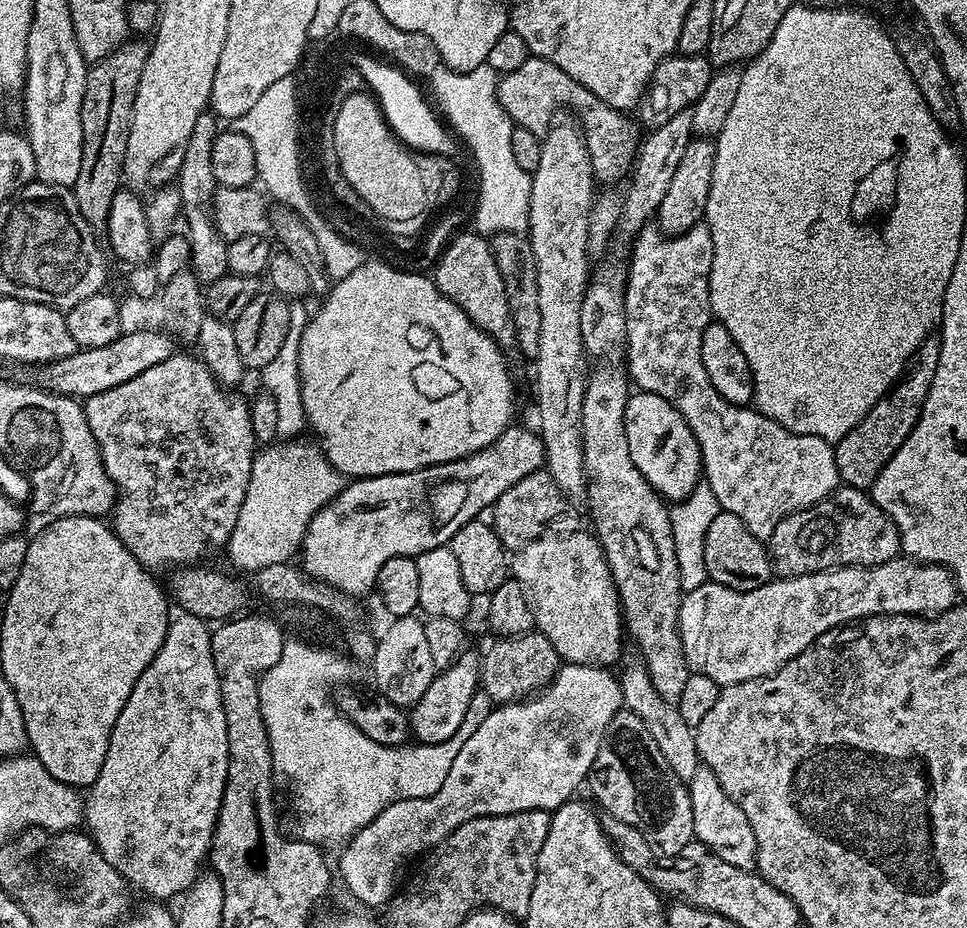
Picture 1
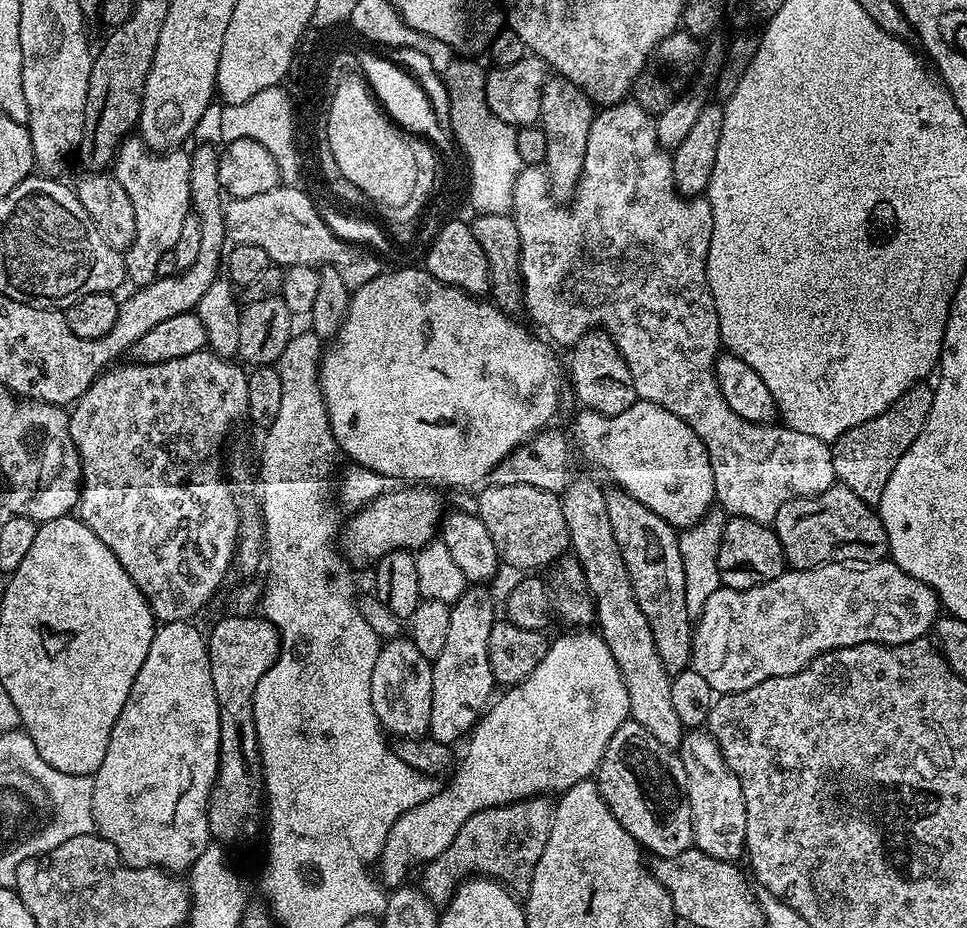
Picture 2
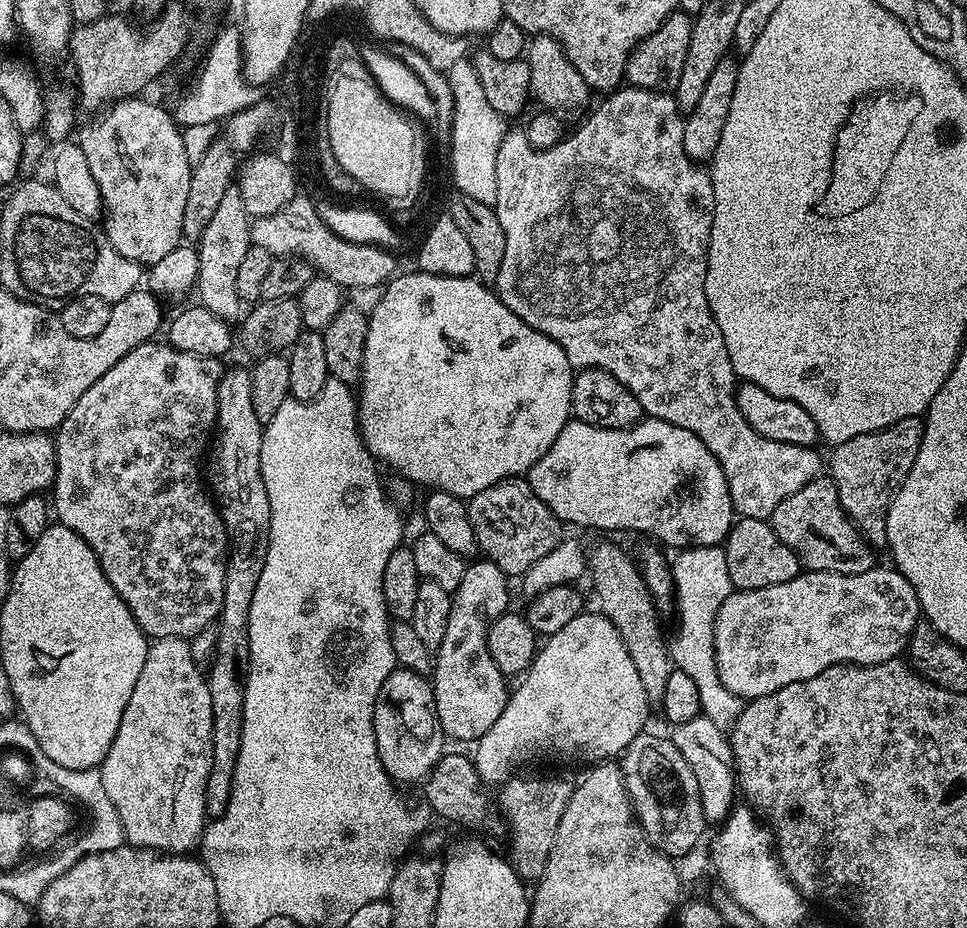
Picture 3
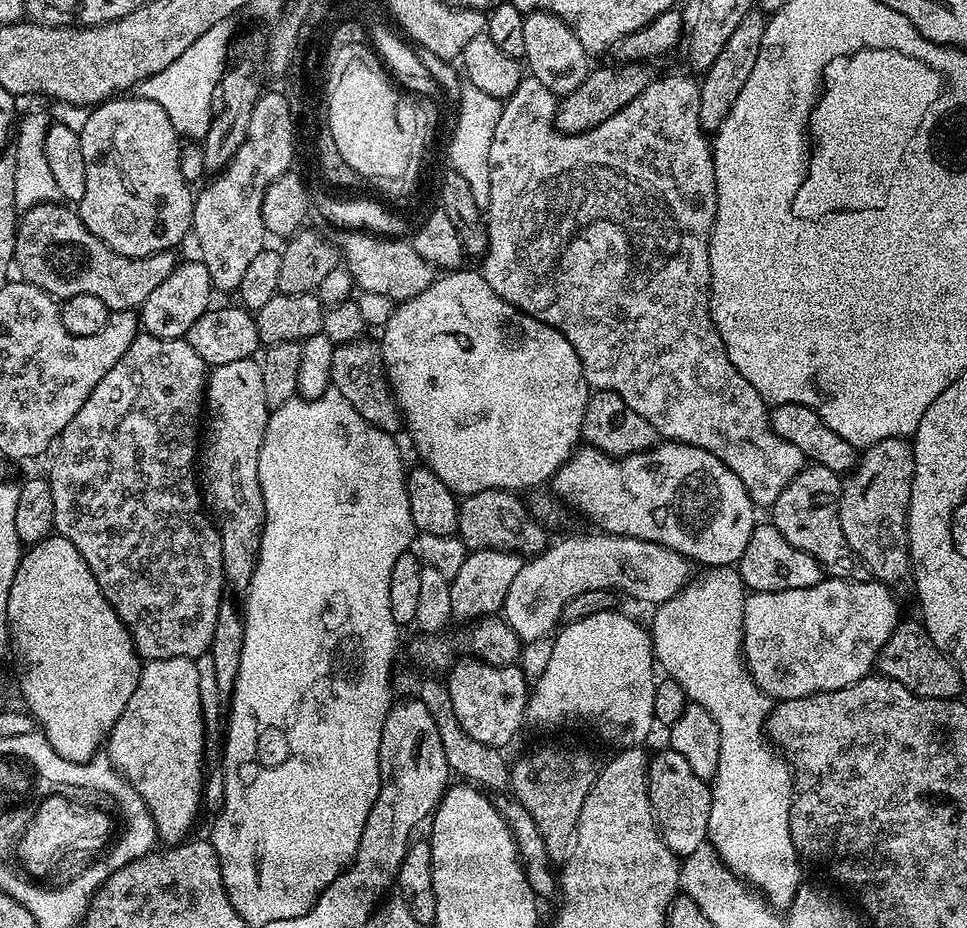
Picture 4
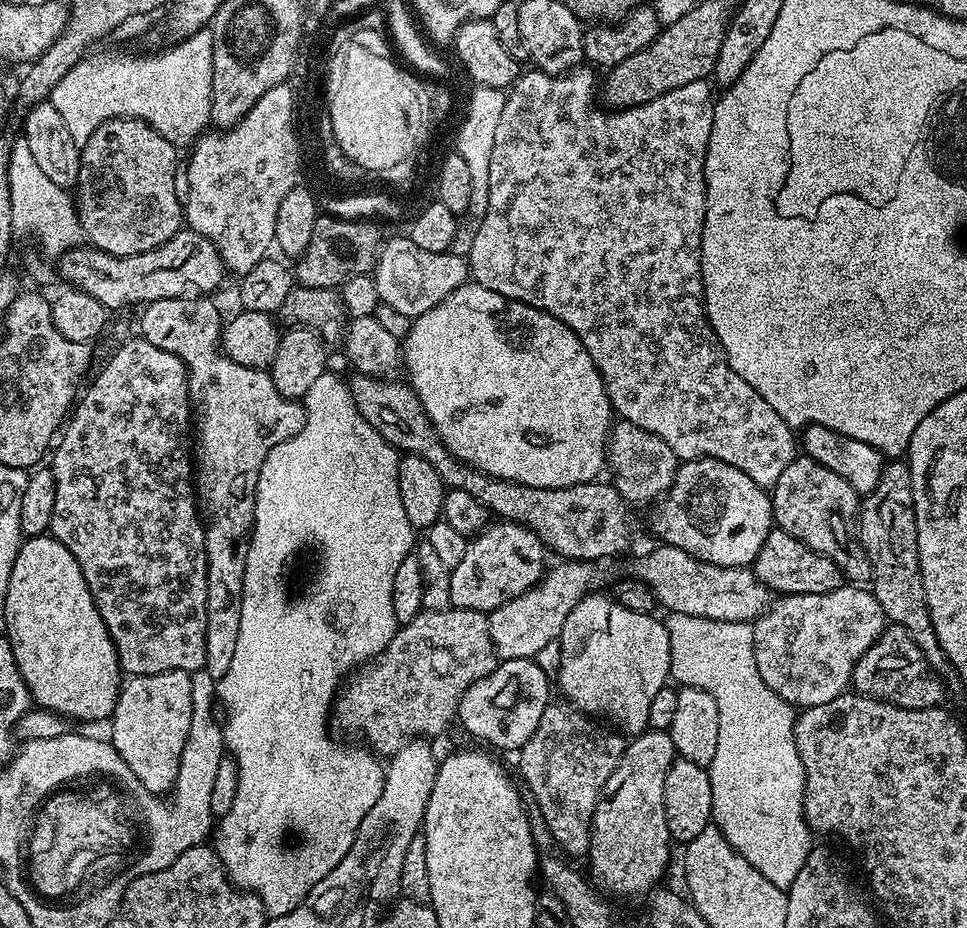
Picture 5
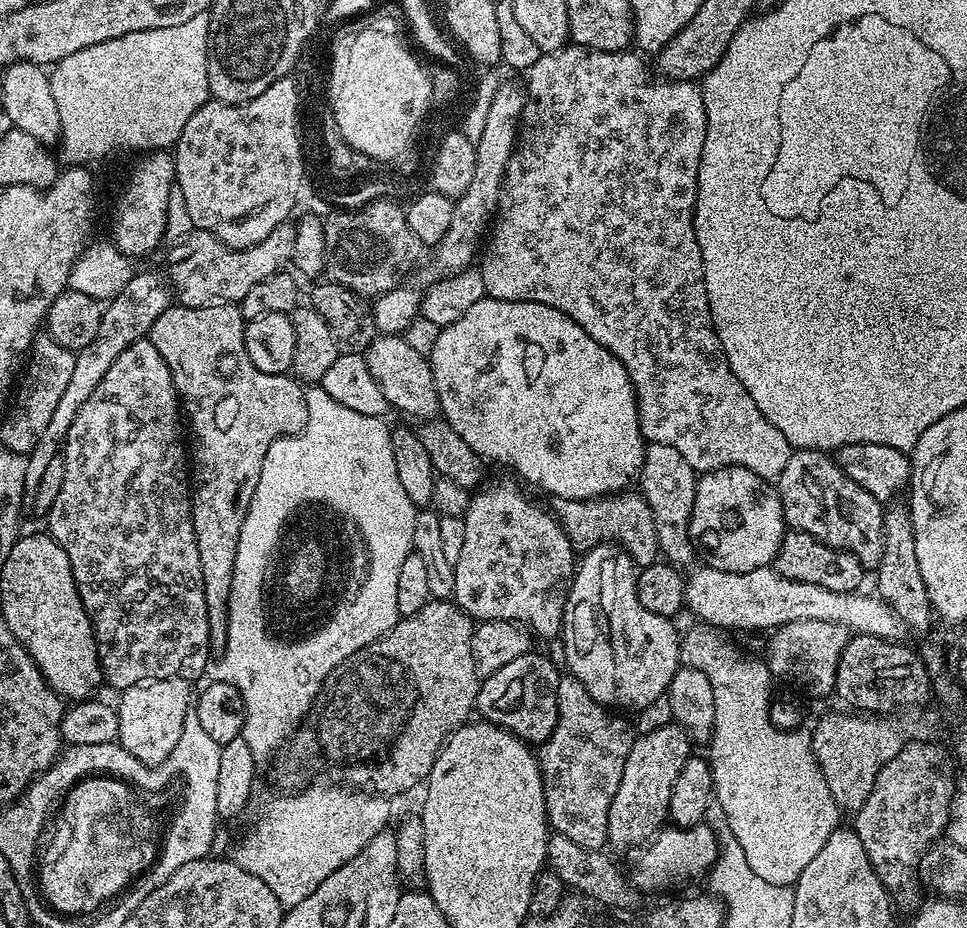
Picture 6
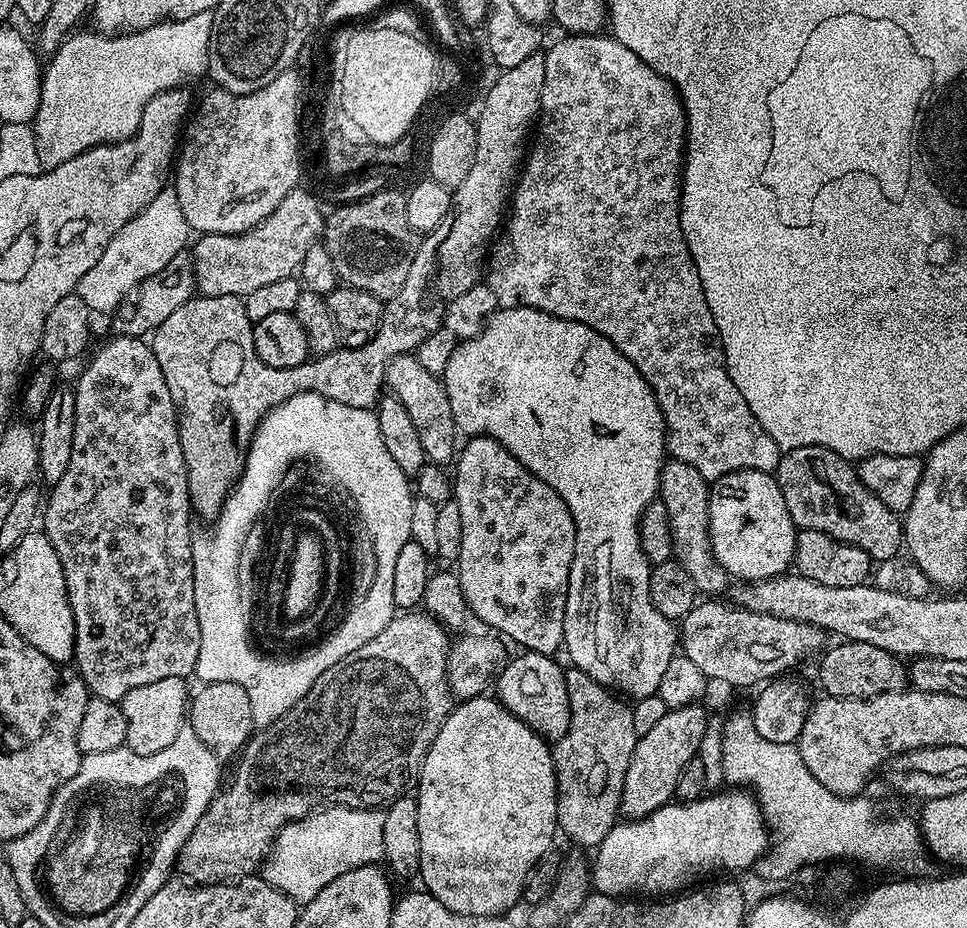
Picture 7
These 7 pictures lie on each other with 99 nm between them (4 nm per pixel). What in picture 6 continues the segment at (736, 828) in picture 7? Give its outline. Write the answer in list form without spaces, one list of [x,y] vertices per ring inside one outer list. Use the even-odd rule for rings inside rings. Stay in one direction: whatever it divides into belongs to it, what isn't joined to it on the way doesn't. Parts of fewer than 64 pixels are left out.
[[[705,823],[692,828],[665,826],[639,849],[636,869],[630,872],[630,879],[641,893],[668,892],[671,888],[680,888],[691,880],[707,877],[717,857],[717,839],[715,833]]]

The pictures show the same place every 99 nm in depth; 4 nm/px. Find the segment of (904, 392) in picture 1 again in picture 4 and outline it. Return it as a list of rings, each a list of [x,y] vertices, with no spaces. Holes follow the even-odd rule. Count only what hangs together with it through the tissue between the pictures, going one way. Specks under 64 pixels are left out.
[[[911,431],[886,435],[865,444],[855,445],[850,454],[851,458],[847,467],[839,469],[836,486],[836,513],[840,519],[842,530],[875,575],[884,576],[891,582],[899,582],[900,579],[903,581],[906,571],[904,555],[900,549],[899,522],[900,515],[904,510],[904,499],[912,485],[912,472],[916,468],[915,435]]]

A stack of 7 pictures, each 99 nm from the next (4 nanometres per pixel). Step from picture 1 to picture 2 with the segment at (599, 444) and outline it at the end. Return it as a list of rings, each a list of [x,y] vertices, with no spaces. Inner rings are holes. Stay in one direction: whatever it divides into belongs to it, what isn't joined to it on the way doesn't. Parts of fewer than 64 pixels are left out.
[[[612,490],[606,495],[606,510],[610,514],[610,526],[614,526],[614,538],[622,550],[630,582],[634,586],[634,598],[650,622],[654,634],[654,646],[658,646],[658,658],[669,674],[683,672],[692,663],[692,634],[694,616],[686,606],[686,570],[682,570],[682,554],[677,529],[668,524],[654,510],[642,506],[623,490]]]

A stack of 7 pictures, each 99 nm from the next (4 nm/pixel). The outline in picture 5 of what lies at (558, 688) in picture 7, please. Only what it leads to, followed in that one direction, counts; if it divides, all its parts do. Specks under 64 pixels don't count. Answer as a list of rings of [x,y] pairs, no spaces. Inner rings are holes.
[[[535,659],[530,660],[505,660],[497,663],[496,668],[486,678],[474,682],[462,694],[458,709],[458,721],[472,736],[485,740],[492,748],[501,748],[504,752],[515,753],[523,744],[530,742],[534,730],[542,722],[542,714],[550,702],[548,696],[548,676],[544,668]]]

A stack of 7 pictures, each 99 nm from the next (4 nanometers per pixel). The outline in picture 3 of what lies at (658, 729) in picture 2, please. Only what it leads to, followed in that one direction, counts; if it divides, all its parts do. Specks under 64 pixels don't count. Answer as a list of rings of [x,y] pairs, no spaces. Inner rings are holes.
[[[600,544],[586,556],[586,568],[592,572],[592,588],[596,591],[599,611],[622,634],[622,642],[638,666],[638,678],[642,678],[642,687],[646,690],[649,705],[659,705],[662,694],[666,691],[666,678],[673,670],[671,656],[665,637],[660,637],[661,613],[656,611],[656,602],[646,586],[637,561],[632,560],[616,544]]]

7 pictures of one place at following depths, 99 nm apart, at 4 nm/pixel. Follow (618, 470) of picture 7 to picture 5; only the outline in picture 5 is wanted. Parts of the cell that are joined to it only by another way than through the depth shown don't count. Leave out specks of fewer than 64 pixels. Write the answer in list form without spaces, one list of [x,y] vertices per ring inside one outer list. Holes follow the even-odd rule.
[[[475,282],[463,284],[445,300],[438,302],[438,306],[426,310],[426,314],[412,320],[412,328],[402,340],[402,364],[406,372],[408,368],[407,383],[421,400],[441,442],[448,448],[449,454],[457,456],[462,463],[495,479],[534,484],[538,487],[570,487],[573,484],[595,481],[600,476],[599,472],[606,468],[606,445],[608,433],[611,432],[614,423],[614,409],[604,379],[598,366],[594,366],[594,358],[590,358],[586,346],[582,346],[578,334],[574,334],[570,326],[566,326],[549,312],[511,300],[494,290],[486,290],[486,286]],[[589,594],[580,600],[578,606],[570,610],[560,631],[560,692],[564,695],[561,697],[581,712],[593,718],[603,718],[621,733],[635,738],[648,728],[648,711],[650,702],[654,702],[654,694],[658,694],[658,690],[666,687],[670,680],[668,626],[663,619],[655,620],[655,615],[631,612],[607,595],[596,595]]]

